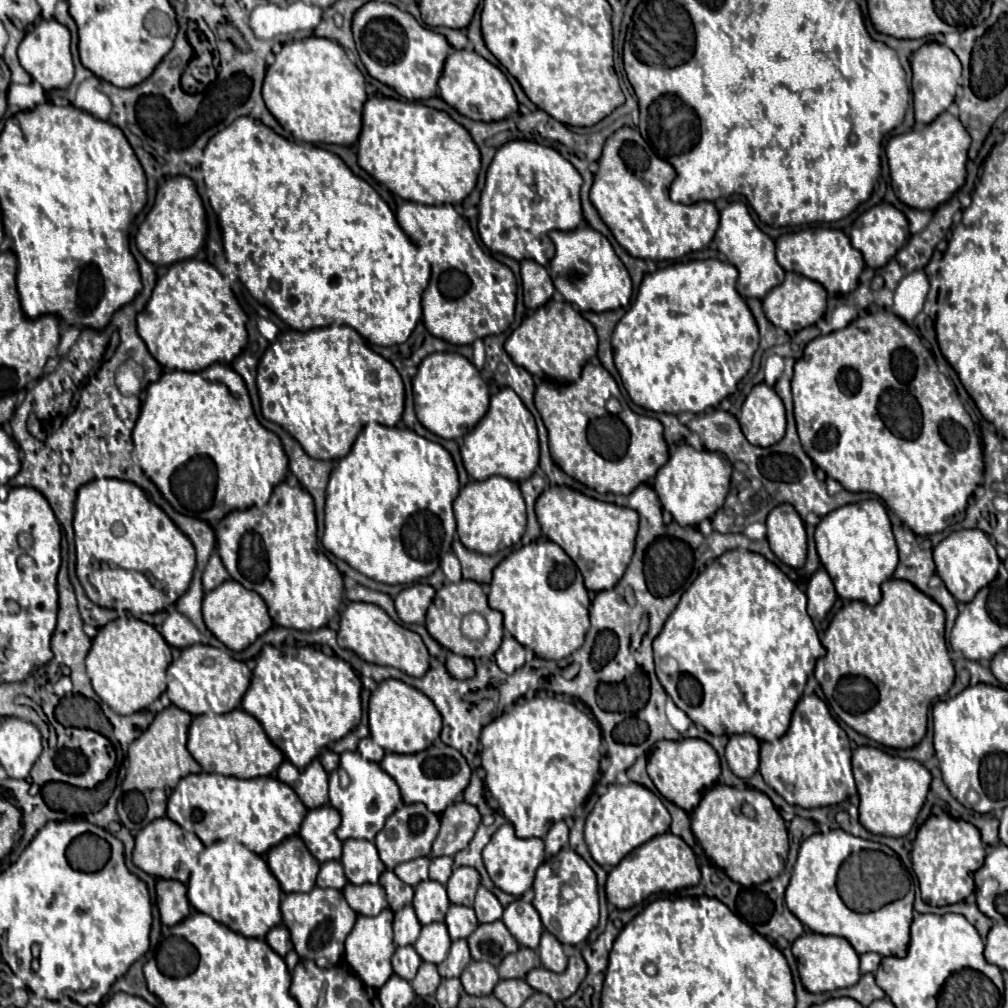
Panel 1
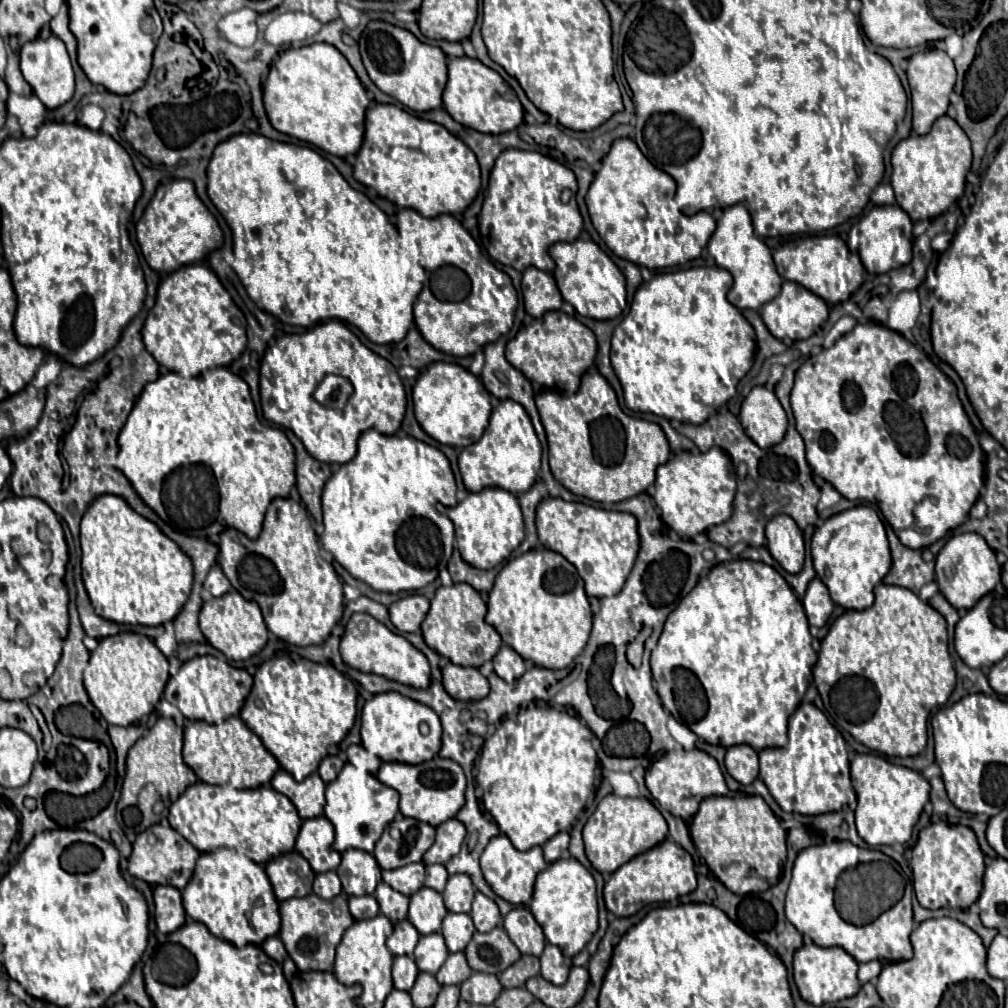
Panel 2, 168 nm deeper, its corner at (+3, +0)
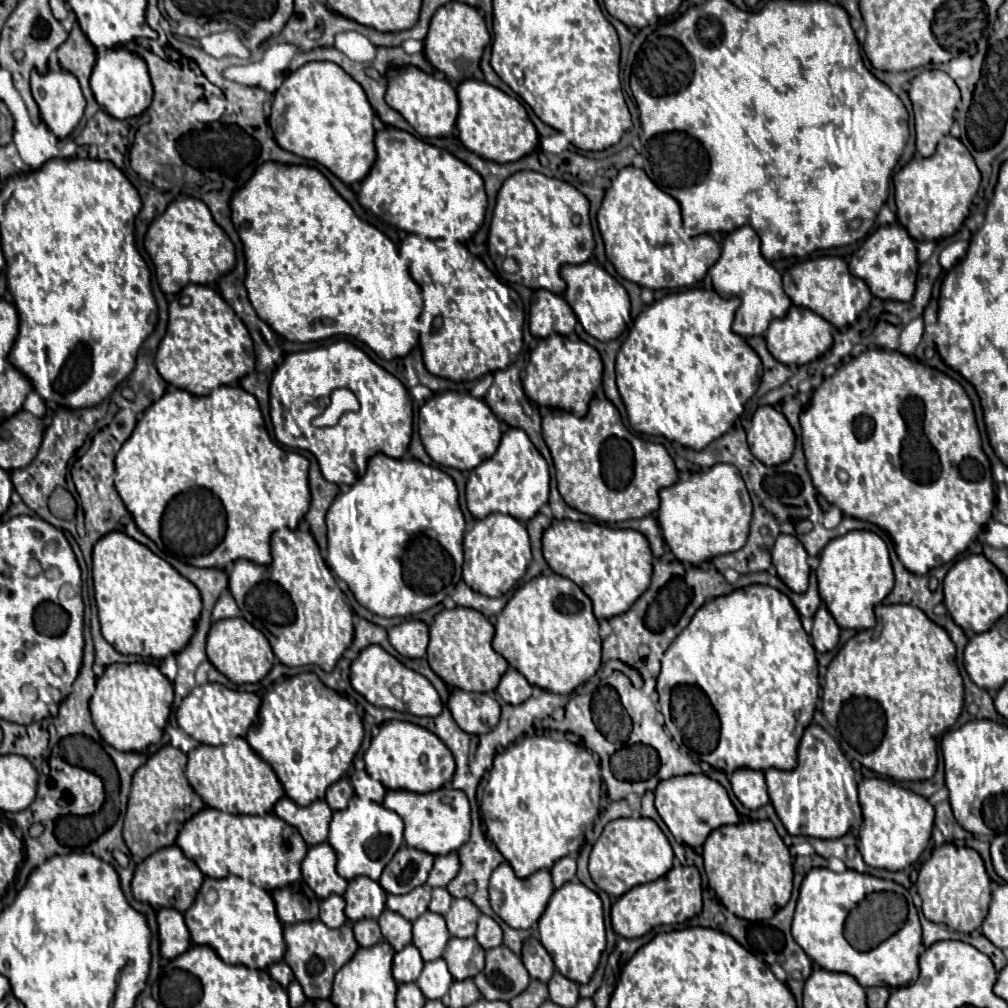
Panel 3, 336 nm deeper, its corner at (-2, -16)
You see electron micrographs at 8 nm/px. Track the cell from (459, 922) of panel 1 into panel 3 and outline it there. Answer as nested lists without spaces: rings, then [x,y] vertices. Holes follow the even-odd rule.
[[[450,938],[442,958],[454,980],[468,980],[484,970],[484,950],[476,938]]]

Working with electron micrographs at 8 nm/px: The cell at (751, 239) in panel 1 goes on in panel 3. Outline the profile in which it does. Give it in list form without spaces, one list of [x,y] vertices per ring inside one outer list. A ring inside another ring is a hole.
[[[742,226],[734,232],[730,232],[722,244],[722,256],[720,260],[710,268],[710,278],[714,284],[714,290],[722,298],[740,298],[740,308],[736,312],[732,330],[742,336],[762,336],[768,328],[768,324],[776,318],[784,318],[788,308],[792,306],[790,298],[782,290],[782,278],[772,268],[772,264],[766,262],[766,258],[760,252],[760,238],[750,226]]]

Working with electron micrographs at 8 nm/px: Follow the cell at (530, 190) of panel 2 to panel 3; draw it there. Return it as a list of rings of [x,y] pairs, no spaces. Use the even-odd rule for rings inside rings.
[[[522,170],[510,176],[496,200],[490,234],[488,234],[488,254],[496,264],[498,274],[506,282],[524,284],[532,290],[550,290],[554,294],[566,292],[566,282],[560,278],[560,268],[564,264],[582,264],[594,256],[594,236],[588,218],[590,202],[574,186],[548,178],[540,172]],[[572,216],[582,216],[582,224],[576,226]],[[506,256],[512,256],[518,262],[516,274],[506,274],[502,262]]]

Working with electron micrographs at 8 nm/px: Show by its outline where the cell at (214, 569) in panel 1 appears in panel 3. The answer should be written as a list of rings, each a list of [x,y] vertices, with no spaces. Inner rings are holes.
[[[224,592],[224,594],[218,598],[216,606],[214,606],[212,618],[214,618],[214,620],[224,620],[224,618],[234,618],[234,616],[238,616],[238,614],[240,614],[240,612],[238,612],[238,606],[236,606],[234,598],[230,596],[230,592]]]

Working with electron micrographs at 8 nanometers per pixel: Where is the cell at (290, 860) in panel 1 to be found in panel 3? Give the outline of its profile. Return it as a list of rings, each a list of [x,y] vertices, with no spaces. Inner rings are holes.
[[[296,882],[292,886],[280,888],[272,892],[276,914],[282,924],[296,924],[296,922],[310,922],[318,918],[318,904],[320,900],[310,892],[304,882]]]

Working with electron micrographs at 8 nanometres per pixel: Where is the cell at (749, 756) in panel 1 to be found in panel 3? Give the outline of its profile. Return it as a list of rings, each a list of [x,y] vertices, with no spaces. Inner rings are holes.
[[[750,768],[736,770],[730,776],[730,784],[732,784],[732,792],[736,794],[736,798],[748,810],[756,810],[756,808],[768,804],[768,792],[766,792],[766,782],[764,782],[764,772],[750,770]]]

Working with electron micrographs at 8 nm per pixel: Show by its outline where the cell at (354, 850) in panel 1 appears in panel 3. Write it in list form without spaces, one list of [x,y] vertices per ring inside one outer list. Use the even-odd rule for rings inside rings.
[[[360,876],[358,880],[348,882],[344,900],[346,900],[346,916],[350,922],[358,922],[364,918],[376,920],[386,906],[386,892],[378,882]]]

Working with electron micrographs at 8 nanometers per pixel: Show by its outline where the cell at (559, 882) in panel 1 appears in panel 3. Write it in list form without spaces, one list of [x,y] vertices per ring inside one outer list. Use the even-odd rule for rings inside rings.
[[[574,880],[554,890],[540,922],[538,922],[540,942],[552,956],[556,970],[576,984],[586,984],[594,976],[600,956],[606,948],[606,930],[602,916],[602,900],[596,892],[586,888],[582,882]]]

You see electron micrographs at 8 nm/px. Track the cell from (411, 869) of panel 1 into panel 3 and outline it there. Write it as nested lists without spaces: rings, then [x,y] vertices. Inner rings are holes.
[[[418,886],[414,888],[412,892],[404,894],[404,896],[388,896],[388,902],[386,902],[386,908],[404,916],[406,920],[414,922],[420,914],[424,914],[428,910],[428,904],[430,904],[430,888],[426,886]]]

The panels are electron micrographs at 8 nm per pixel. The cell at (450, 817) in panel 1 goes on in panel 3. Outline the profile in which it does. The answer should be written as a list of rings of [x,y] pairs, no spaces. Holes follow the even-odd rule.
[[[458,854],[454,856],[436,856],[434,868],[428,874],[428,888],[446,888],[448,882],[458,874]]]

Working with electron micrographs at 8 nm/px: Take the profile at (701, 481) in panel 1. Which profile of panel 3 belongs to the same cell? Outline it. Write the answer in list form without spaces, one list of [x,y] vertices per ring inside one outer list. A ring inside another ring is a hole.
[[[716,464],[710,470],[692,476],[690,480],[680,480],[674,486],[662,488],[660,492],[660,510],[658,510],[658,524],[662,528],[662,536],[670,546],[672,554],[684,564],[702,564],[712,560],[720,554],[730,554],[740,550],[746,544],[748,530],[752,520],[752,500],[744,486],[744,480],[736,466],[732,464]]]

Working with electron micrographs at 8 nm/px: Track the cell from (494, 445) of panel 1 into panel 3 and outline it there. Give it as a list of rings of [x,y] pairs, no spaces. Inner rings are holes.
[[[510,428],[504,432],[496,454],[474,468],[466,482],[466,504],[474,518],[482,520],[492,512],[508,514],[520,522],[534,518],[548,502],[550,494],[550,470],[542,454],[534,448],[526,432]]]

